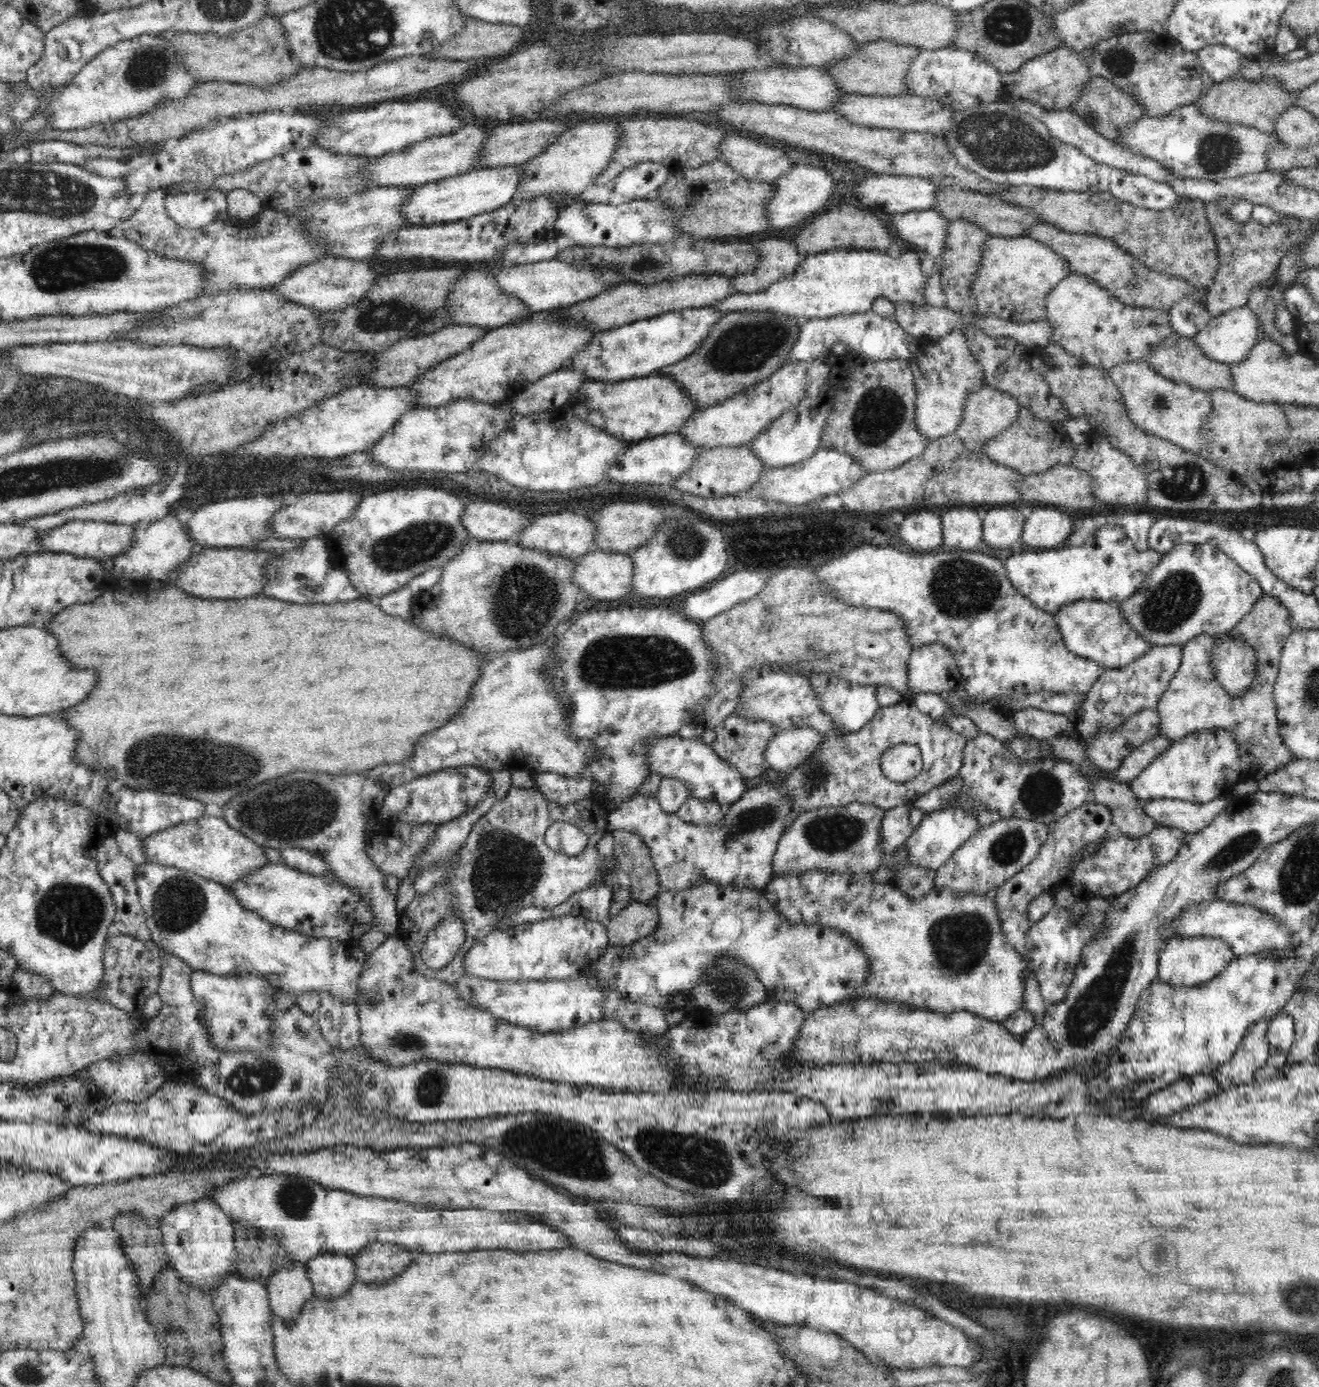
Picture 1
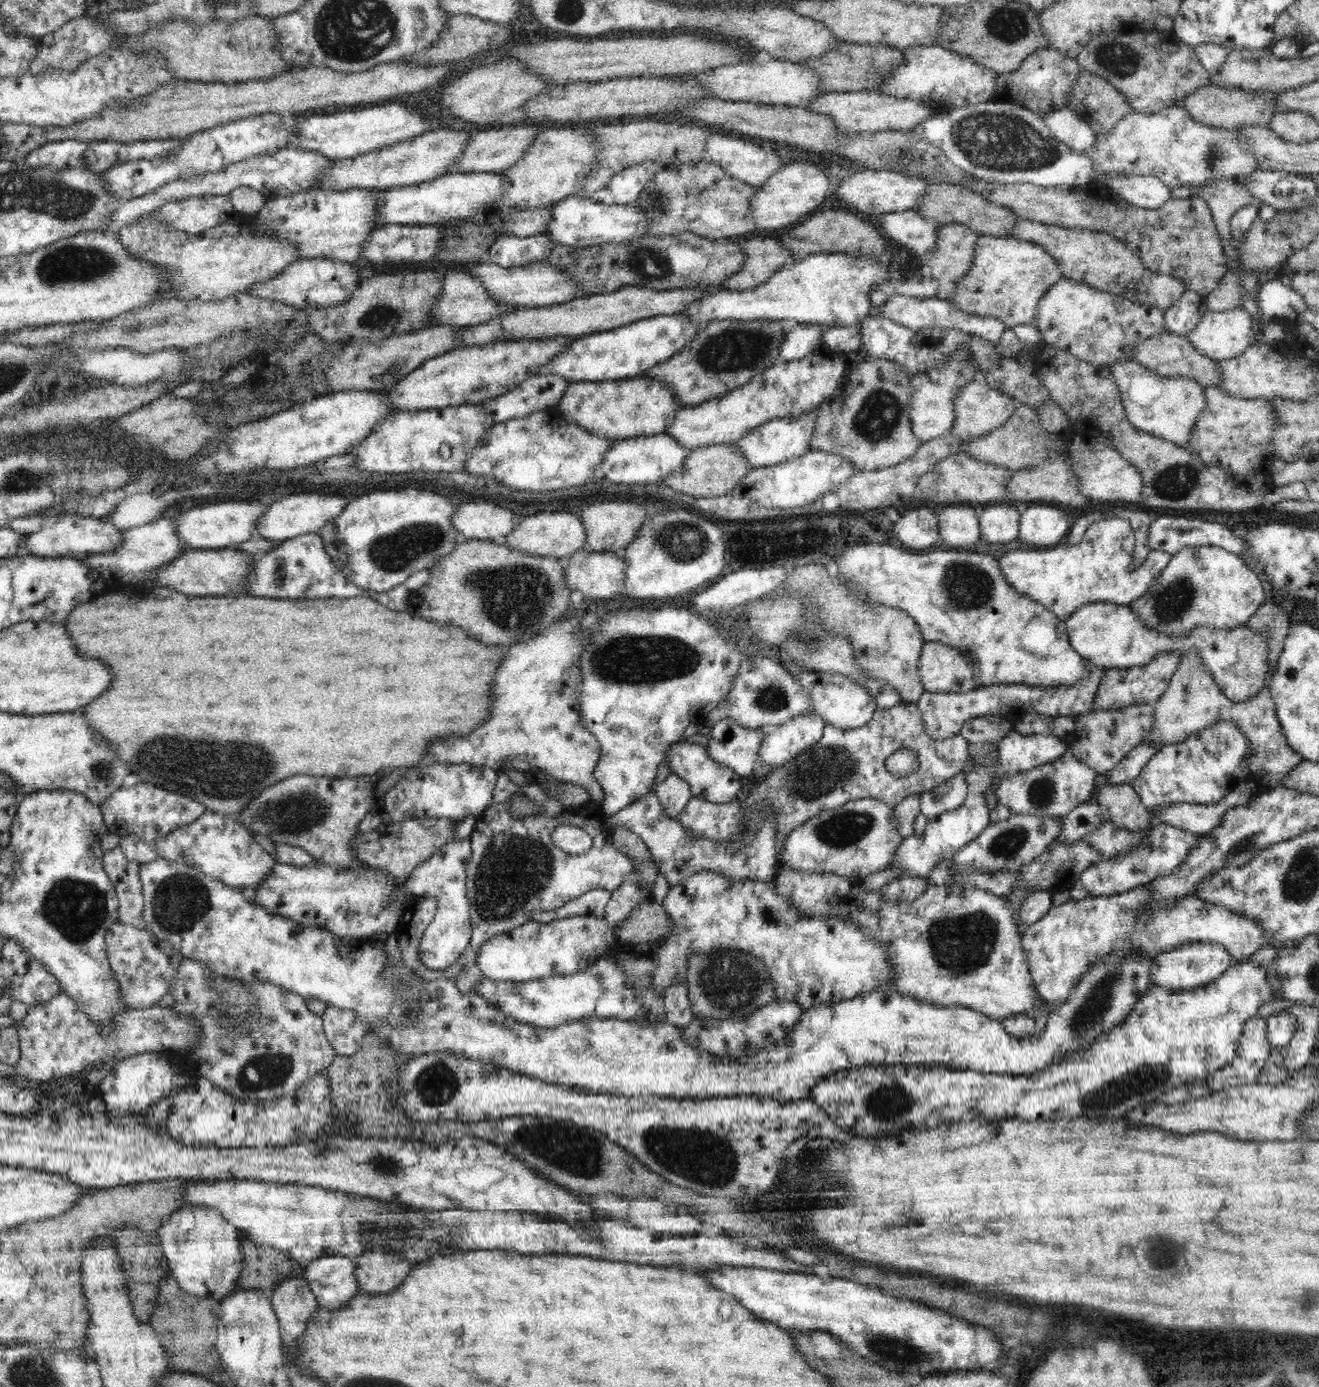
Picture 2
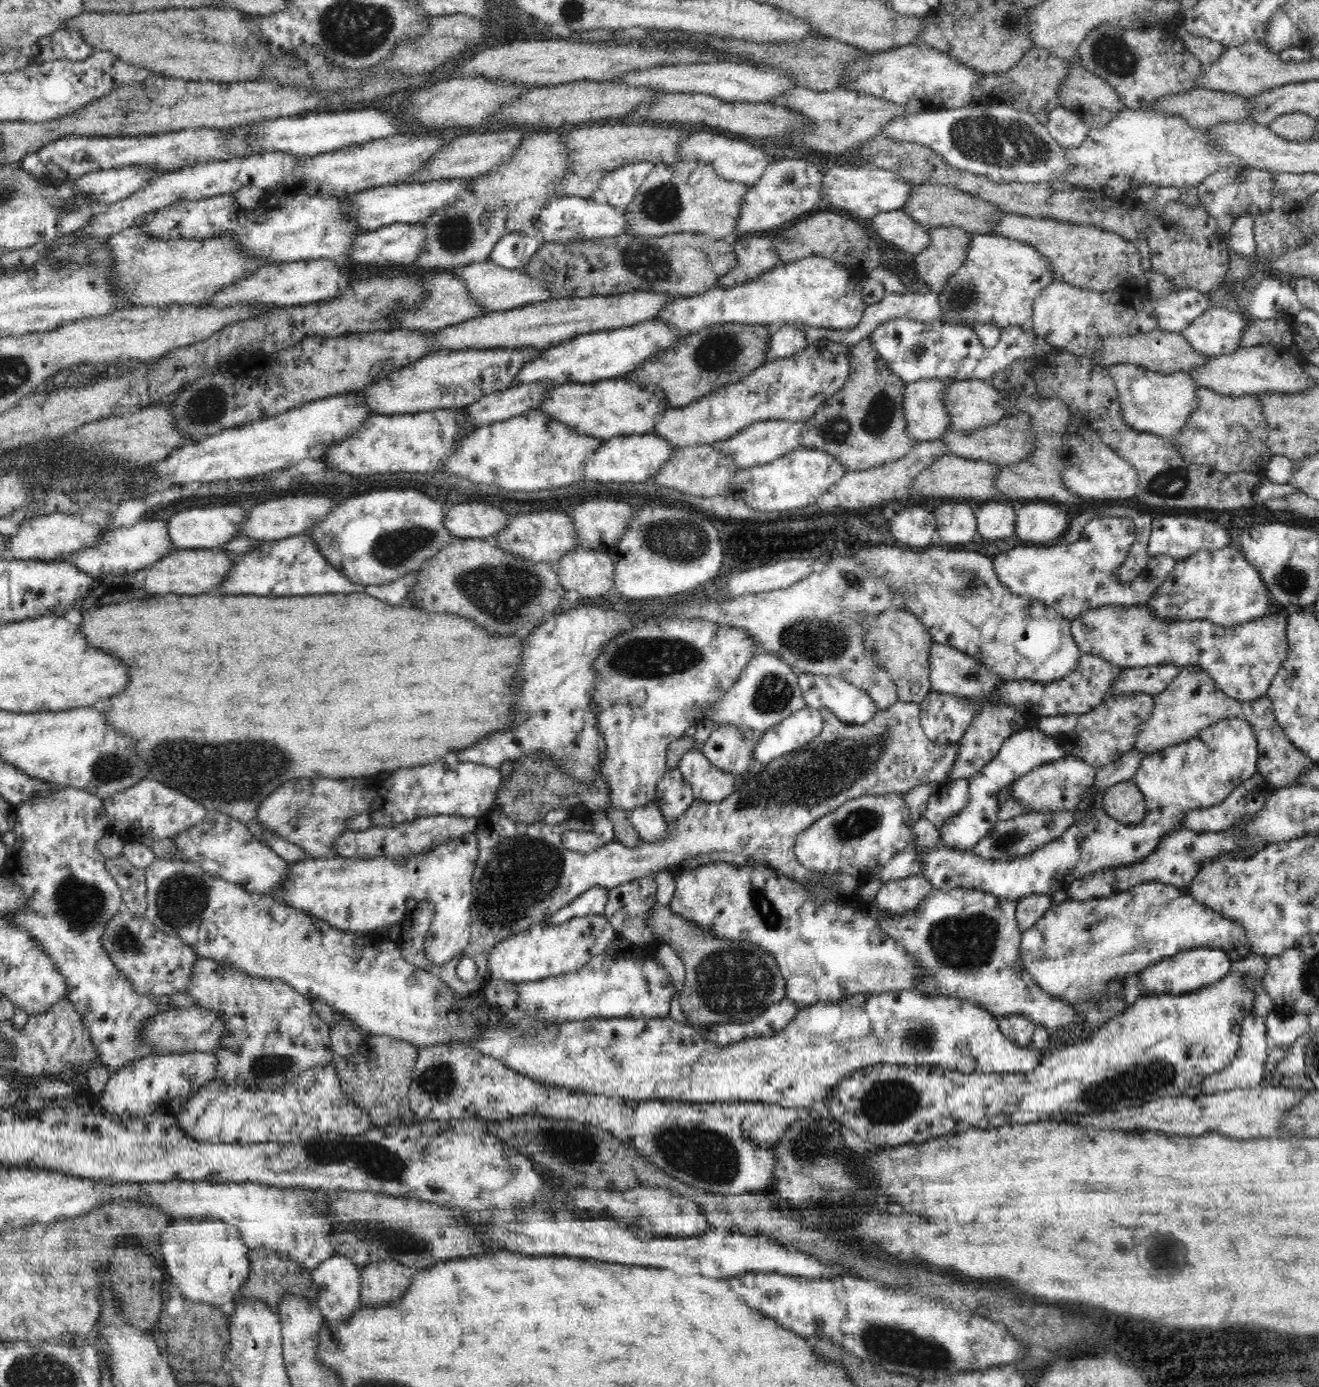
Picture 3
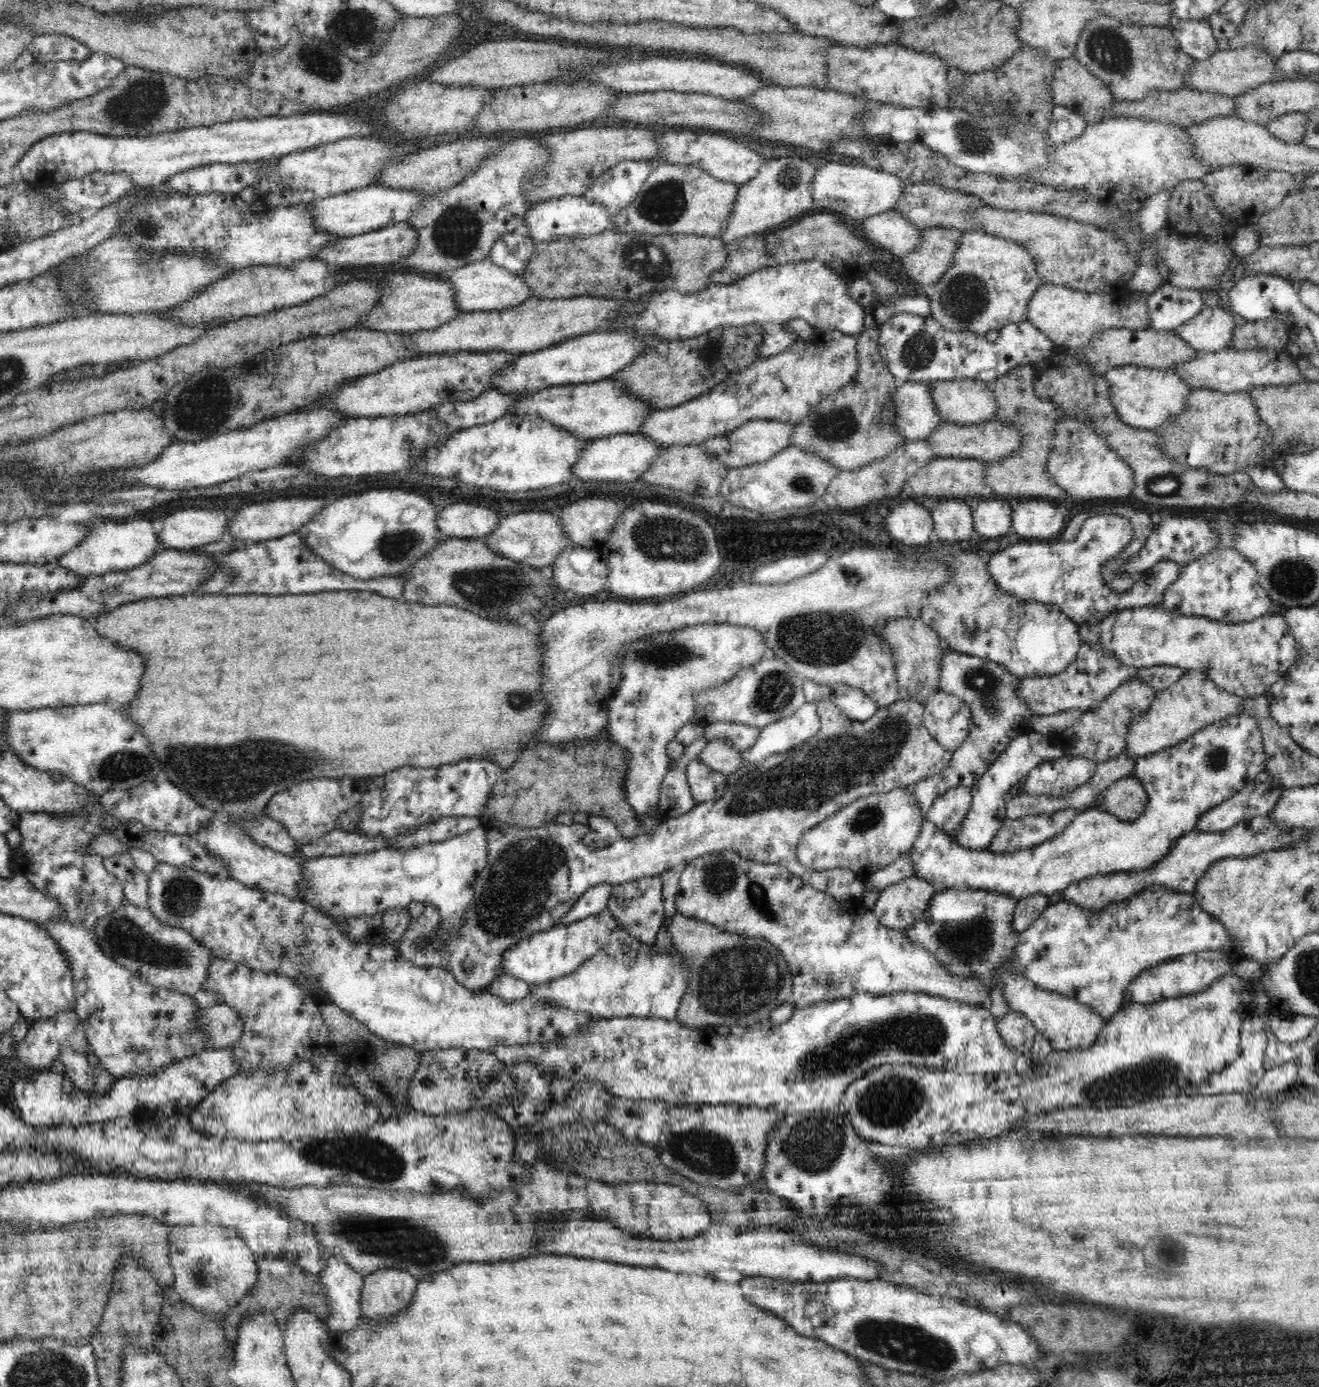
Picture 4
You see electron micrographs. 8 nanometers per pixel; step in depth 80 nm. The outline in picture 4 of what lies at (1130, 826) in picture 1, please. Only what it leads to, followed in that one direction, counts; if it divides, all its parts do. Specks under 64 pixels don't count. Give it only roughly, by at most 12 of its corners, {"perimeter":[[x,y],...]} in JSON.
{"perimeter":[[1133,775],[1111,784],[1101,801],[1109,818],[1133,821],[1149,798]]}

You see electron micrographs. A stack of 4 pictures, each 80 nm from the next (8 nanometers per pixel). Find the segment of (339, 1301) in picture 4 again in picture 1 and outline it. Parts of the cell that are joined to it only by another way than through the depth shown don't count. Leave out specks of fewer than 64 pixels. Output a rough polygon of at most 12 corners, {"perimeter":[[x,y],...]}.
{"perimeter":[[320,1251],[305,1265],[314,1294],[335,1299],[357,1279],[348,1255]]}

